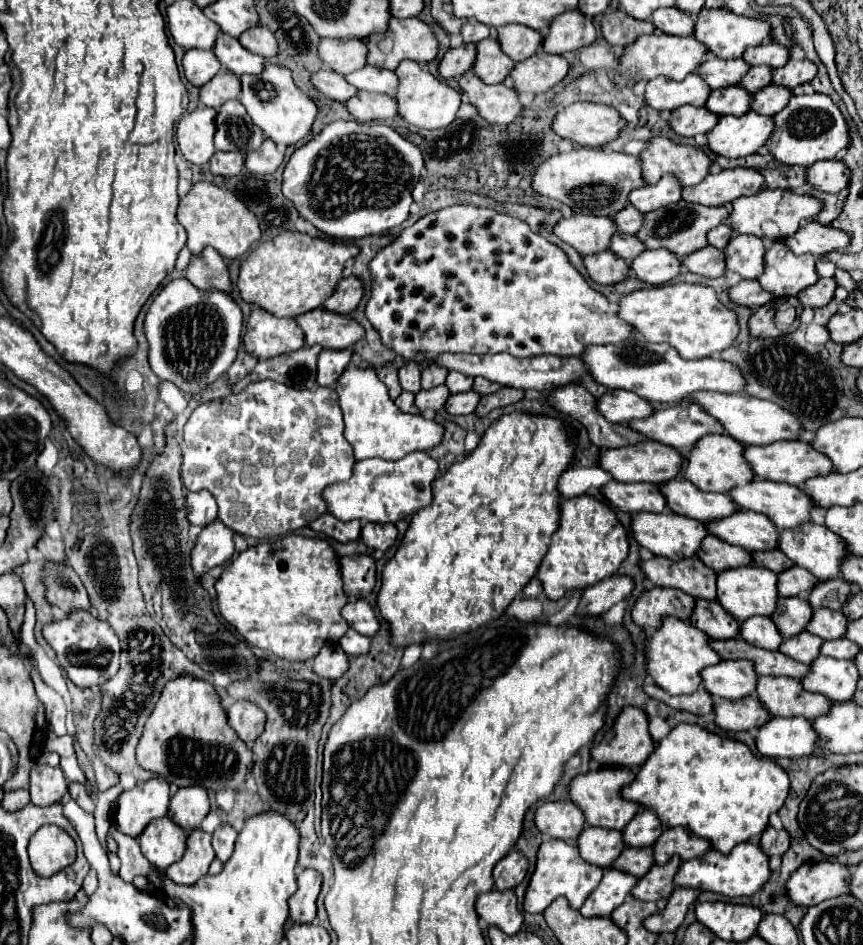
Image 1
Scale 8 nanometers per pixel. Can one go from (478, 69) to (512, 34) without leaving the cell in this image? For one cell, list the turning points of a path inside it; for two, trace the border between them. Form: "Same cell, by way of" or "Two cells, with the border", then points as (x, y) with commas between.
Two cells, with the border (494, 35), (498, 39), (499, 45), (501, 46), (501, 51), (503, 51), (503, 53), (507, 55), (507, 57), (510, 57), (516, 64)

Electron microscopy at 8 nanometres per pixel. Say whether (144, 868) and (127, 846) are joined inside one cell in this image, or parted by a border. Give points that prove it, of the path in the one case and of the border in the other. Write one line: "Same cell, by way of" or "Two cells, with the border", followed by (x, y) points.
Same cell, by way of (135, 849)

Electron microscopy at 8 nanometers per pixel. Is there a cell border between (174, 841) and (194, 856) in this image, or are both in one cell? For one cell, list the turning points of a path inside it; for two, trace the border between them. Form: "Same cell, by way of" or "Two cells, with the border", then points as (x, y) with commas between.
Two cells, with the border (163, 874), (167, 867), (179, 861), (185, 854), (188, 832)

